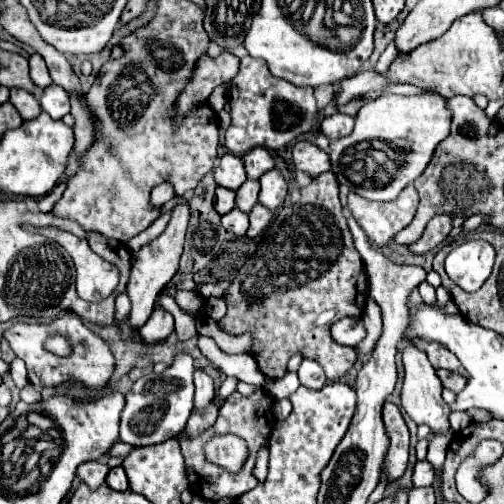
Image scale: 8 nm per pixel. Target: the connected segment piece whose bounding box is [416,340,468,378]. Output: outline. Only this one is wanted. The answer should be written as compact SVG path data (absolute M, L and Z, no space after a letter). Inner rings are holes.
M418 340L416 344L420 348L426 348L428 360L432 362L434 368L446 368L450 372L458 372L464 378L468 378L468 372L462 368L462 364L456 360L456 356L448 348L444 348L442 344L438 344L438 342L424 342L424 340Z

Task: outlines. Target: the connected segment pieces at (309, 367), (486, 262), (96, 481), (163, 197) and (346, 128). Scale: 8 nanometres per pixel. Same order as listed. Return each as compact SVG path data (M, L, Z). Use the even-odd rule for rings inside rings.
M308 358L302 360L302 364L298 368L298 376L300 376L300 384L310 390L322 390L322 386L326 384L326 374L324 374L322 366Z
M470 240L446 256L446 274L466 292L478 290L494 266L494 248L486 240Z
M90 462L90 464L80 464L78 466L78 478L90 488L90 490L96 490L104 484L106 480L106 474L108 474L108 466L104 462Z
M160 184L160 186L156 186L154 192L152 192L152 196L150 196L150 200L152 200L154 206L162 206L162 204L170 202L172 198L174 198L174 190L170 188L170 184Z
M340 112L324 118L322 124L320 124L322 134L330 142L334 142L334 140L338 140L342 136L348 136L352 132L352 128L354 128L354 118L352 116L346 116L346 114L340 114Z

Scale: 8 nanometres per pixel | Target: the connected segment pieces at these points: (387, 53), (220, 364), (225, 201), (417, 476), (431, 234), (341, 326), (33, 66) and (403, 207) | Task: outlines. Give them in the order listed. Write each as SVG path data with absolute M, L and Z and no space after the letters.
M394 42L384 50L384 54L380 56L380 60L376 62L376 66L374 66L374 70L378 72L378 74L386 74L388 72L388 68L390 68L390 62L394 60Z
M206 336L198 338L198 348L212 362L212 366L222 370L226 376L232 376L252 386L260 386L262 390L268 388L268 378L262 374L262 370L250 354L224 354L216 346L216 342Z
M216 188L216 210L218 214L226 214L234 208L234 192L228 188Z
M418 460L412 474L414 486L432 486L434 482L434 466L428 460Z
M438 214L438 216L434 216L434 218L428 222L428 226L426 226L426 230L424 230L424 236L422 236L416 244L412 244L412 246L408 246L408 248L410 248L414 254L430 252L430 250L434 250L436 246L440 246L442 242L446 242L450 230L452 230L452 216L450 216L450 214Z
M346 316L346 318L330 324L330 334L336 344L356 346L362 340L362 336L366 336L366 330L364 330L362 320L354 320L354 318Z
M32 54L28 58L28 66L30 66L30 78L32 78L32 82L38 88L46 88L46 86L52 84L50 74L48 74L48 68L46 68L46 62L38 54Z
M414 186L404 188L398 200L370 202L354 192L348 194L348 208L376 246L388 244L396 232L406 228L418 208L418 192Z

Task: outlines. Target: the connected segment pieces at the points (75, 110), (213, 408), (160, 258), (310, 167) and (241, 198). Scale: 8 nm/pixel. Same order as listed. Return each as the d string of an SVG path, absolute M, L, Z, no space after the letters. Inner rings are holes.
M76 92L70 94L70 102L72 102L72 112L70 114L76 120L76 124L74 124L74 136L76 136L74 148L76 148L78 154L84 154L86 148L90 146L90 142L94 140L94 130L90 126L88 112L84 110L84 106L82 106L82 102L80 102L80 98L78 98Z
M210 404L210 406L206 406L204 410L198 410L198 408L194 406L192 416L190 416L184 432L190 434L190 436L204 432L204 430L208 428L208 424L212 424L212 420L216 420L216 414L218 414L218 406L216 406L216 404Z
M180 204L172 210L172 220L168 222L166 230L154 238L152 242L144 244L132 260L132 274L130 274L130 282L128 282L128 296L132 300L132 312L128 318L130 328L140 328L152 314L154 304L158 294L162 292L162 288L172 280L172 276L178 270L178 262L180 262L180 254L182 254L182 244L184 244L184 236L186 236L186 224L190 220L190 212L188 212L188 204Z
M302 140L292 150L292 160L298 170L308 172L312 178L330 170L330 160L324 150L320 150L316 144Z
M246 180L236 190L236 206L242 212L250 212L254 208L254 204L258 202L258 192L260 192L260 182L258 180Z

